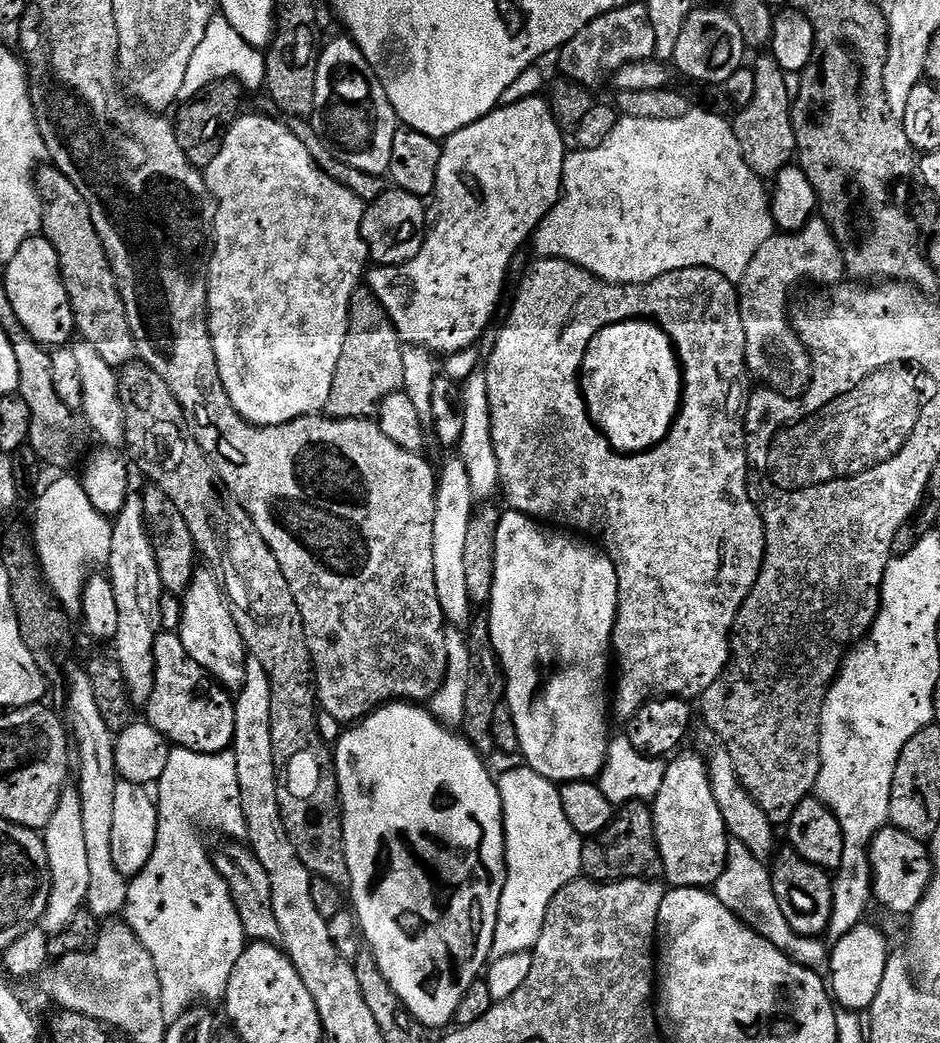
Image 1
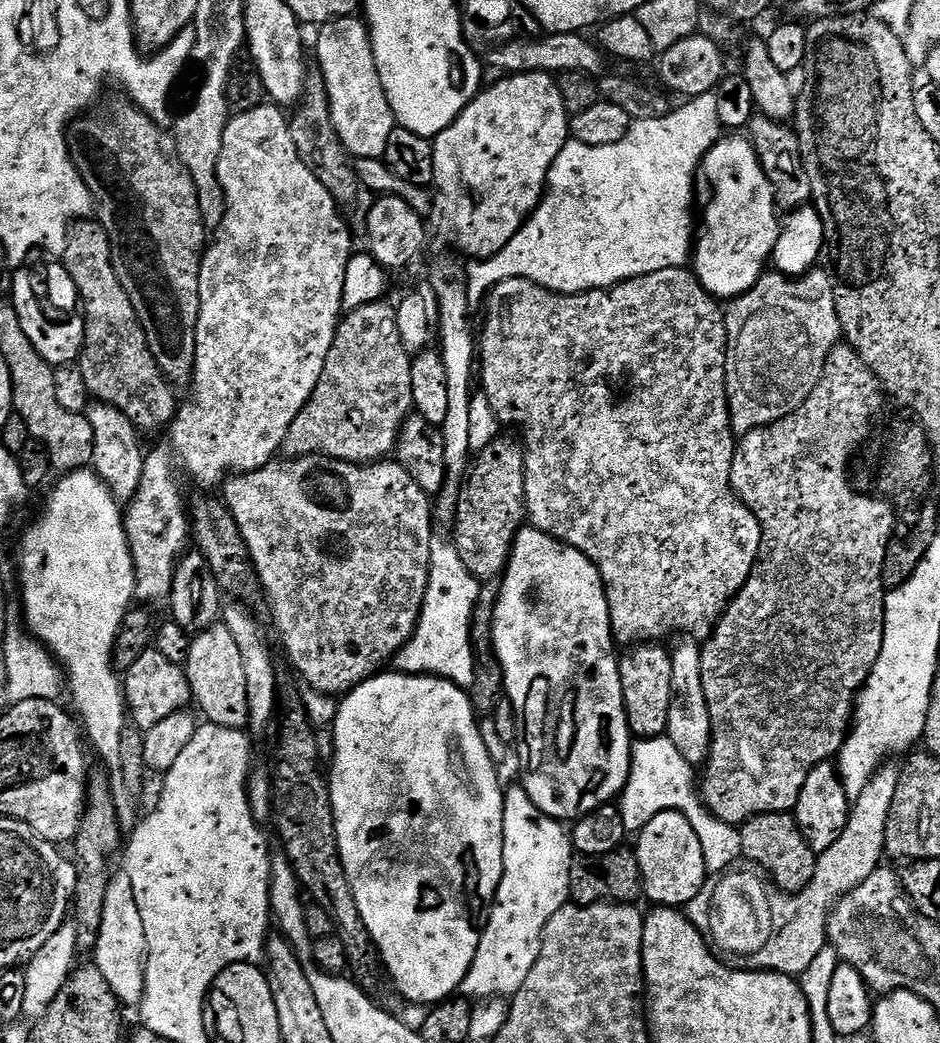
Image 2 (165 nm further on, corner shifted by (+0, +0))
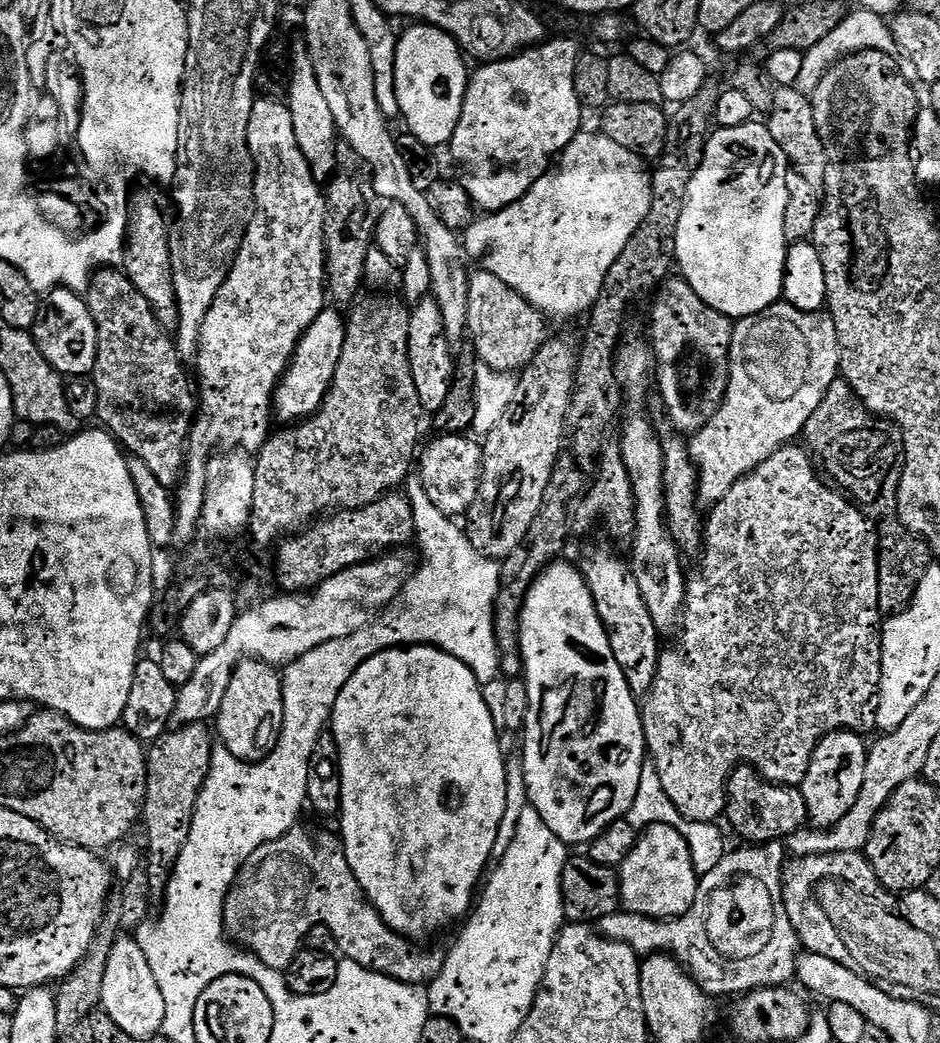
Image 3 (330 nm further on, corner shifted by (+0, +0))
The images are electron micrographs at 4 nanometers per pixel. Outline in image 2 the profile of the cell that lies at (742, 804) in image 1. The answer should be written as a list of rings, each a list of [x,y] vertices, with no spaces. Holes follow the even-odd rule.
[[[683,637],[681,641],[672,652],[674,673],[666,735],[670,738],[670,742],[674,742],[674,746],[678,746],[682,758],[686,758],[689,764],[696,766],[708,759],[708,748],[712,744],[712,719],[702,687],[701,645],[693,637]]]

